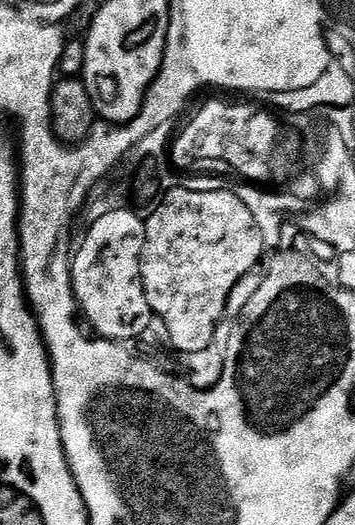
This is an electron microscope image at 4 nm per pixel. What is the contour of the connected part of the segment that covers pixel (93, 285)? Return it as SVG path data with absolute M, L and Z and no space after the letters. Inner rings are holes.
M88 204L80 206L72 225L67 229L69 236L69 262L68 270L72 270L72 278L68 282L72 285L72 294L80 305L80 316L86 318L86 322L80 327L84 328L94 341L99 338L100 330L103 335L109 335L109 342L115 344L117 340L138 340L138 332L144 330L148 316L152 318L152 310L148 312L148 306L144 302L144 294L140 288L138 280L138 270L136 270L136 250L140 244L128 244L136 242L140 238L128 238L128 236L142 236L142 226L140 222L130 216L130 214L112 214L104 220L92 220Z

